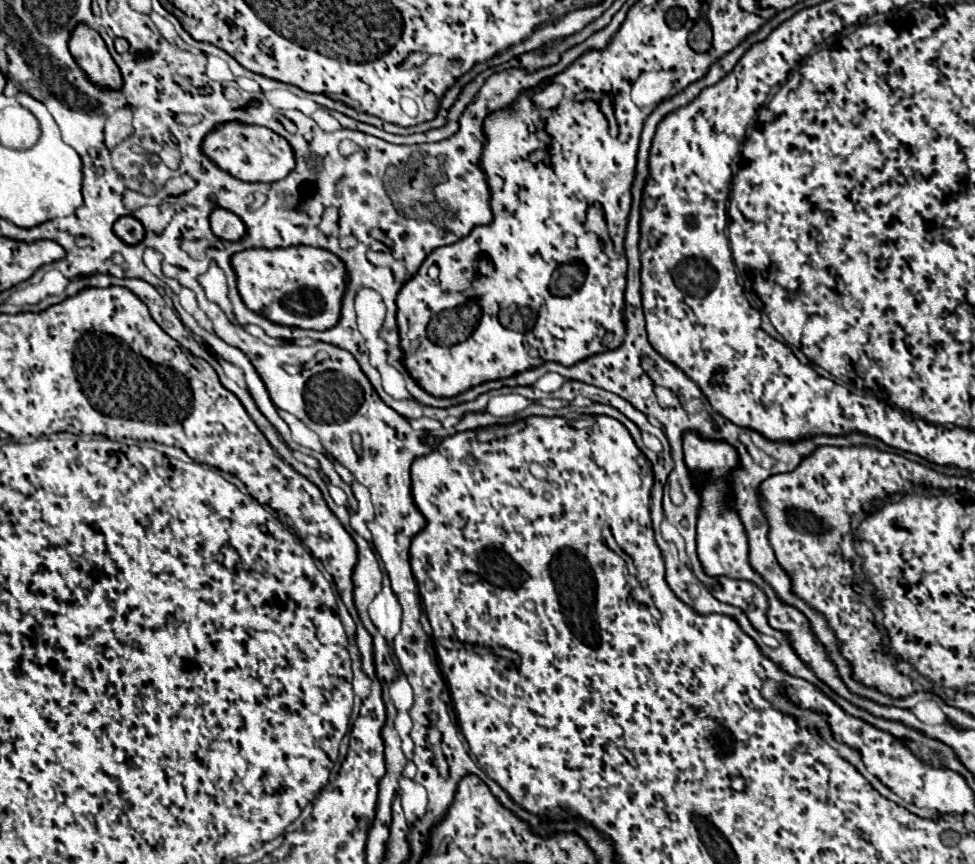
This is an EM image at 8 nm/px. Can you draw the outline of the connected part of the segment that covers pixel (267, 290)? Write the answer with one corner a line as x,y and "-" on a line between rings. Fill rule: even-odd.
312,246
274,250
252,248
234,254
232,266
238,276
240,296
256,314
262,314
276,324
310,330
328,330
338,324
348,272
342,260
330,250

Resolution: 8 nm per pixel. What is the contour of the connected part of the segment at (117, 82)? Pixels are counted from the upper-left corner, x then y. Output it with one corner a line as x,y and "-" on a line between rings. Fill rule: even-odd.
78,24
70,36
70,52
86,76
98,84
108,88
120,88
122,76
112,60
102,36
94,32
88,24

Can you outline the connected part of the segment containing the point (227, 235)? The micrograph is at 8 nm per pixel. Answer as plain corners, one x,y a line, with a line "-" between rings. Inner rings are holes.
216,208
210,214
210,226
212,226
212,232
218,238
228,240
228,242
238,242
238,240
242,240
246,236
244,222
236,214
232,214
232,212
224,210
224,208

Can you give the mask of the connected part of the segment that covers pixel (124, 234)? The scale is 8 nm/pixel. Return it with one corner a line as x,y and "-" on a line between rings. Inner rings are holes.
122,216
114,222
114,232
126,244
138,244
144,238
144,228
134,216

